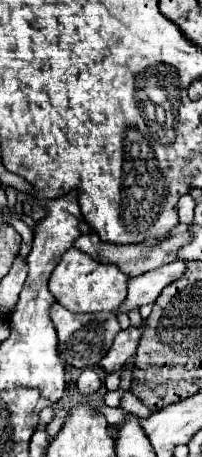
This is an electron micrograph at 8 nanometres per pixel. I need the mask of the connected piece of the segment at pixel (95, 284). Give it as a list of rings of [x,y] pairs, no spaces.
[[[72,247],[62,255],[58,267],[54,269],[48,287],[60,305],[74,313],[96,313],[96,311],[116,311],[120,303],[126,299],[126,283],[128,275],[122,275],[118,267],[98,263],[90,255]]]

